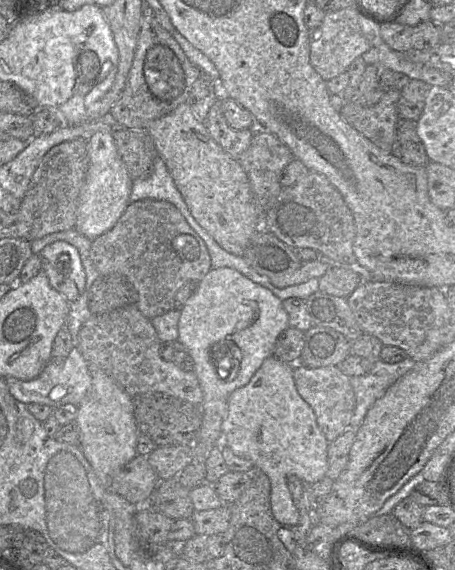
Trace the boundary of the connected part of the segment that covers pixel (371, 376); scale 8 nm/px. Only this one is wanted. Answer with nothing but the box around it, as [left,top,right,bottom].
[349,358,418,429]

